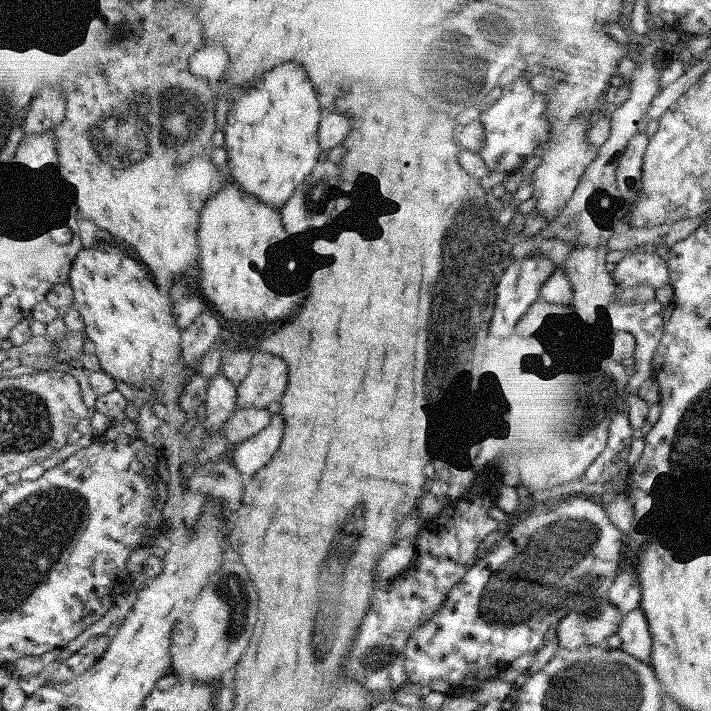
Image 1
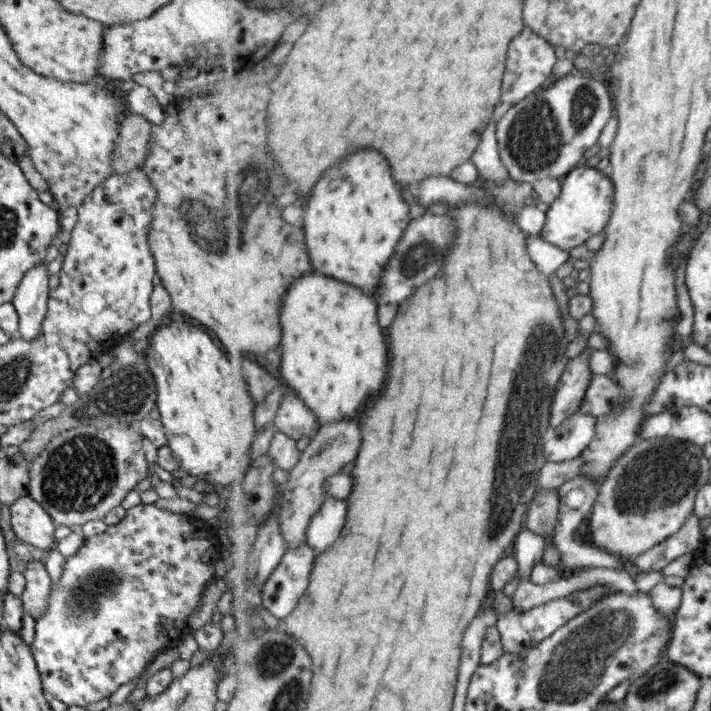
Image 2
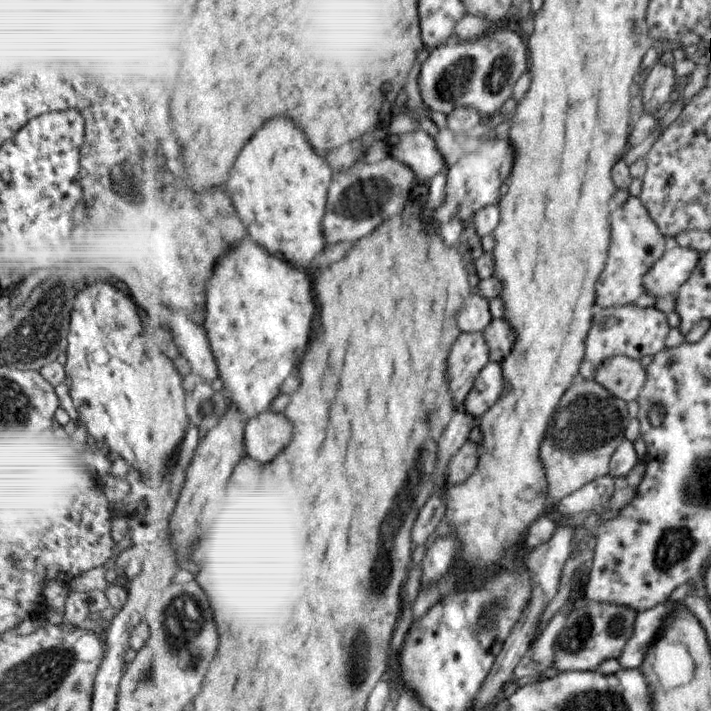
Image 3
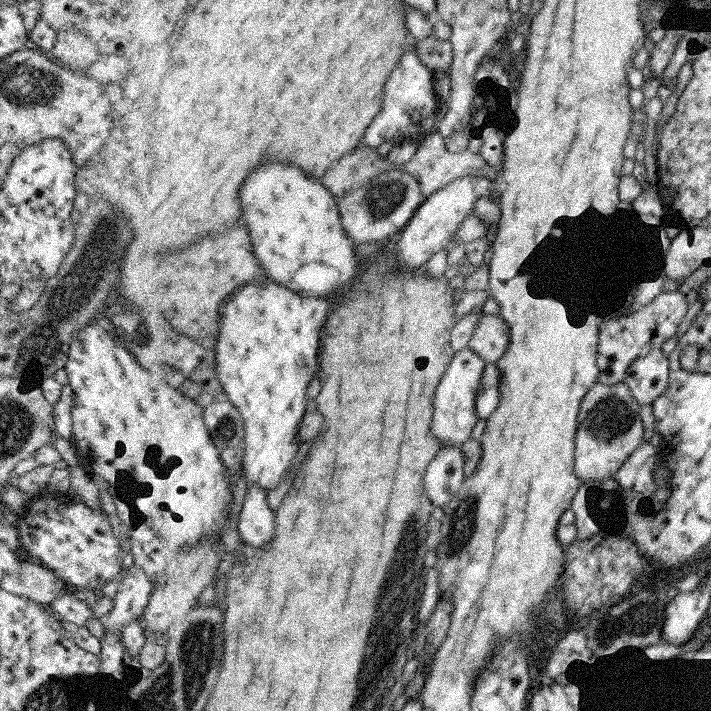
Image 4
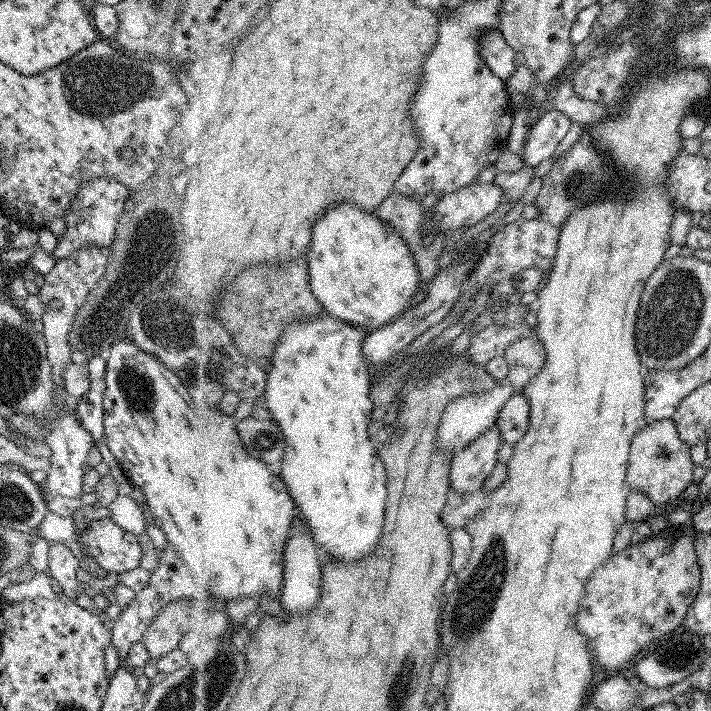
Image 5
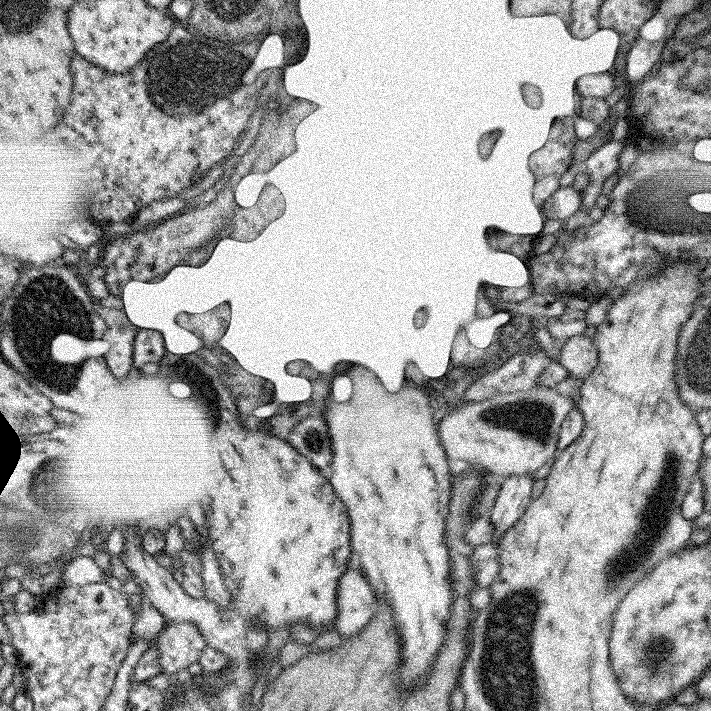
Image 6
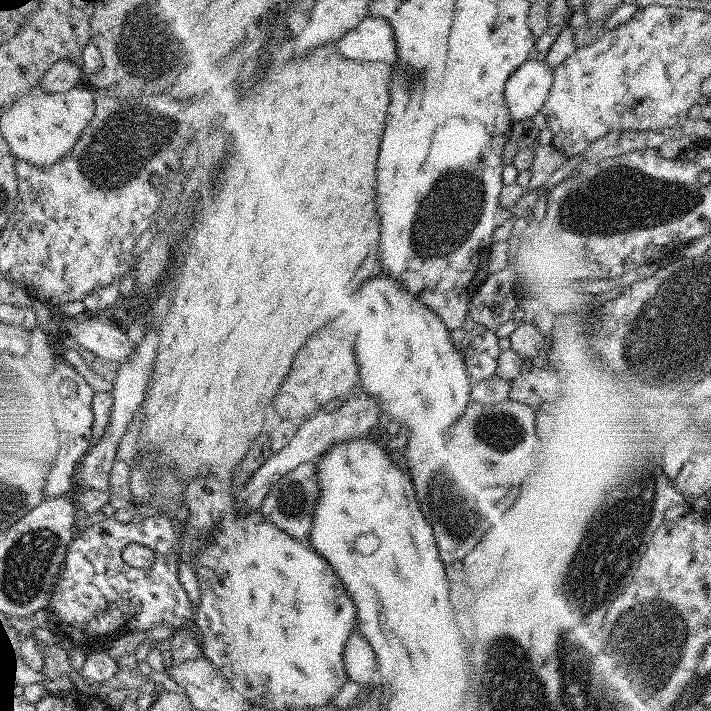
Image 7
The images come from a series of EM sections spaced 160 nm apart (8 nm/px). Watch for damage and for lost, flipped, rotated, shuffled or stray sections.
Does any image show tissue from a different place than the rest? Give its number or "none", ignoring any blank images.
none

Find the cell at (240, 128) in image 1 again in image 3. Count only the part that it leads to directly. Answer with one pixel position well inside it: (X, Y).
(280, 186)

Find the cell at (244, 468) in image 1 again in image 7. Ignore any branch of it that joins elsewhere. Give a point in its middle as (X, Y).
(360, 659)

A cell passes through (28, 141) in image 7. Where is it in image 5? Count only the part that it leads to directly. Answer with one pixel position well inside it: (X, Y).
(39, 28)

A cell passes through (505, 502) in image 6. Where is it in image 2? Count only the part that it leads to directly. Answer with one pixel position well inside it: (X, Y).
(578, 376)

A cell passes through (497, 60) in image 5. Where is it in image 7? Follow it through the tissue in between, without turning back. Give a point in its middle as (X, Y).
(528, 87)

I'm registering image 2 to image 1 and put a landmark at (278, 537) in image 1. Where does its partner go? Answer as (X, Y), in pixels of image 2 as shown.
(340, 601)

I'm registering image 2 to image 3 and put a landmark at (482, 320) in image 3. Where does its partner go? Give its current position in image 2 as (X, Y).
(566, 372)

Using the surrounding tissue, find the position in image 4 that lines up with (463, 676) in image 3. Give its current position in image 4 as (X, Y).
(483, 679)

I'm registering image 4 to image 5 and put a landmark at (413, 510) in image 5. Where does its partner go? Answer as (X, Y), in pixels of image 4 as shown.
(377, 492)

